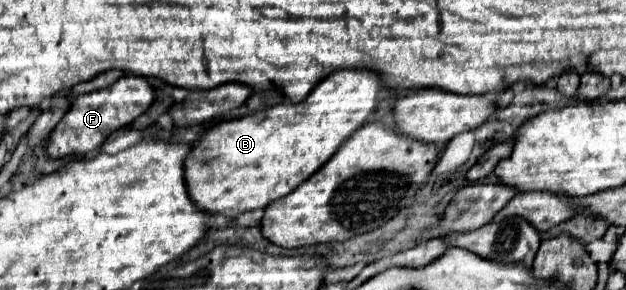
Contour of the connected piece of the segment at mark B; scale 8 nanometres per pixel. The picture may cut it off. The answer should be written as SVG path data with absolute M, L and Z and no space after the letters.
M344 69L336 71L324 81L320 81L314 91L298 105L280 103L262 111L248 113L240 119L220 121L218 125L206 129L192 151L184 159L184 181L188 195L194 205L210 215L224 215L236 219L240 213L252 209L264 209L274 199L280 199L304 183L312 173L316 173L358 127L376 109L376 97L382 89L382 81L374 71L366 69Z

